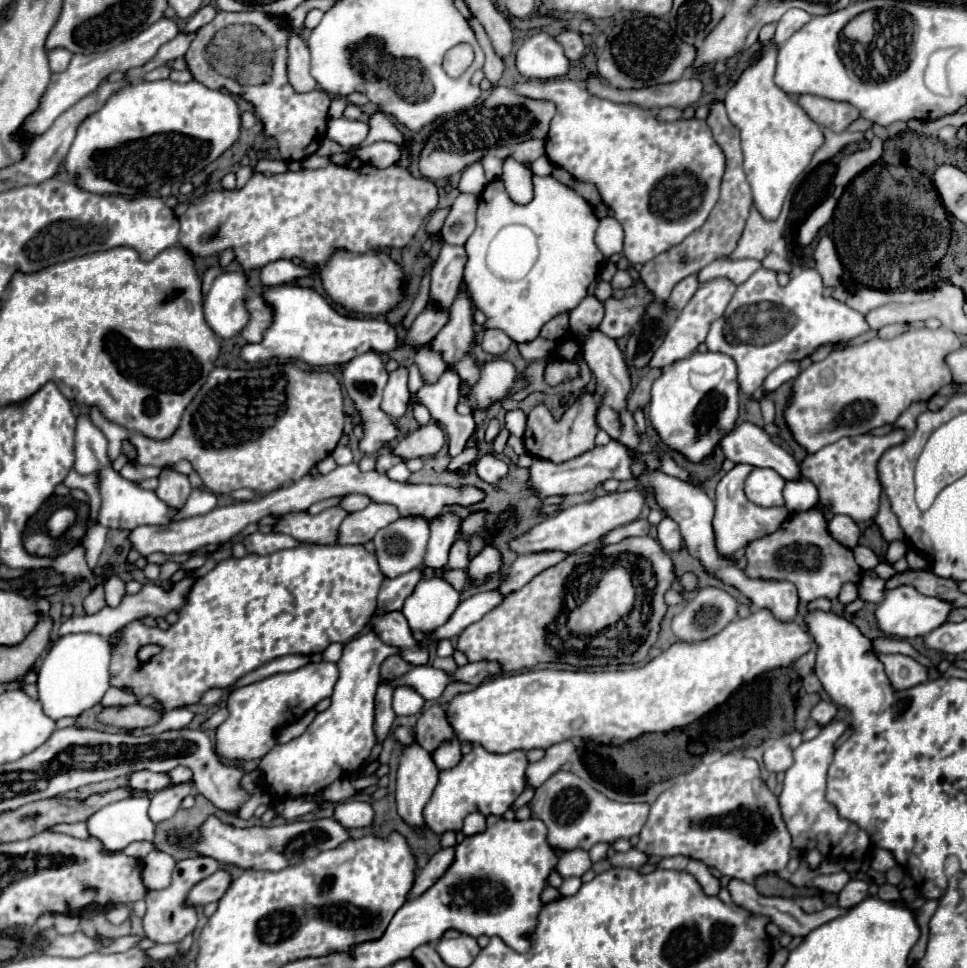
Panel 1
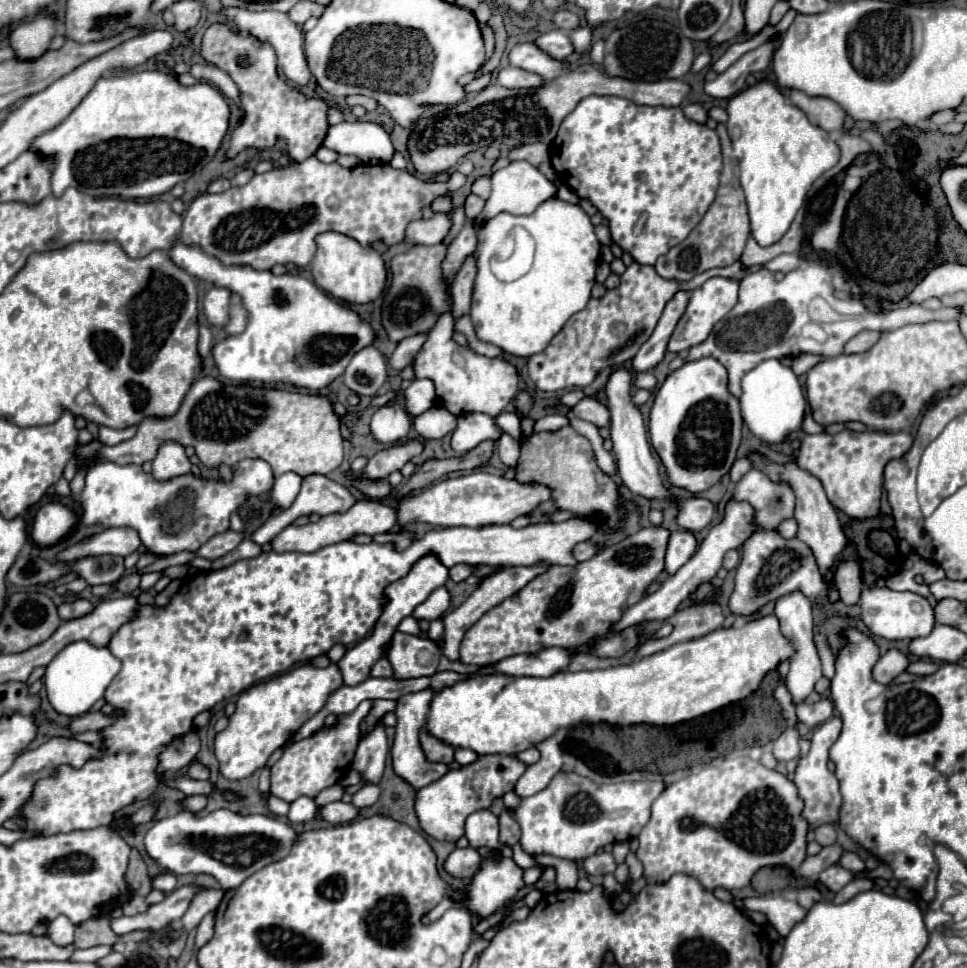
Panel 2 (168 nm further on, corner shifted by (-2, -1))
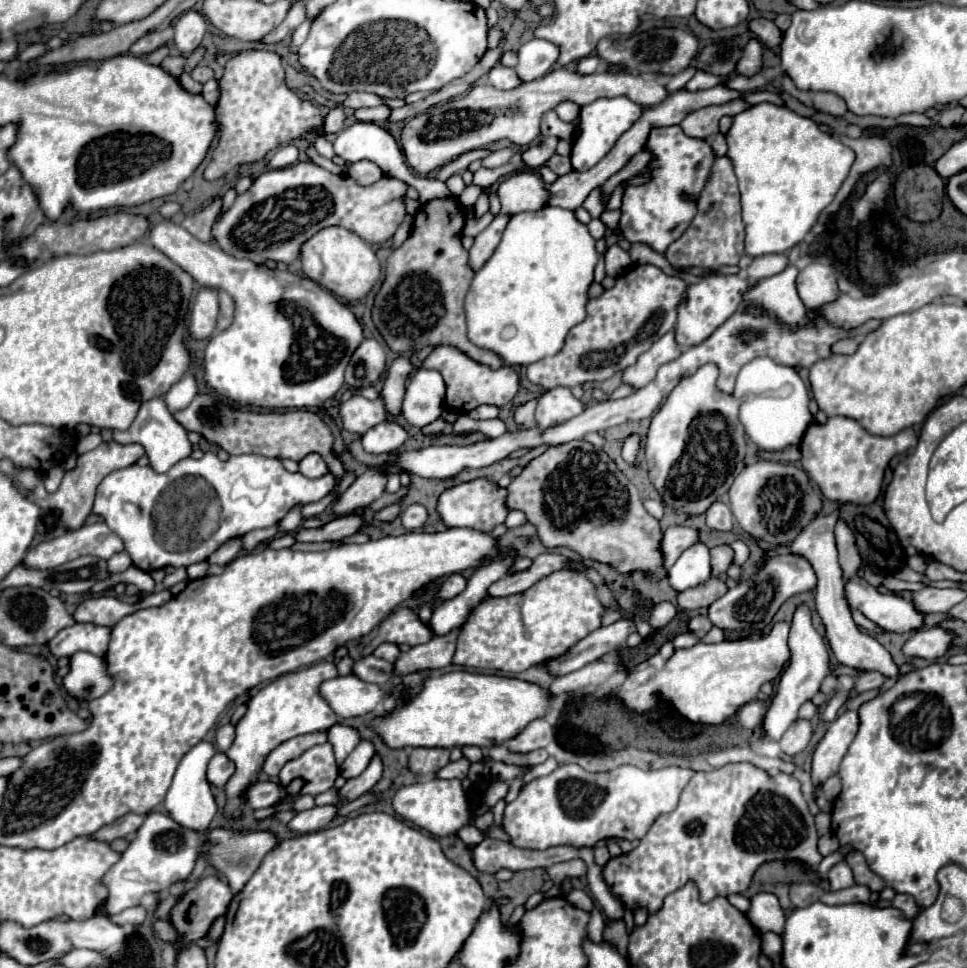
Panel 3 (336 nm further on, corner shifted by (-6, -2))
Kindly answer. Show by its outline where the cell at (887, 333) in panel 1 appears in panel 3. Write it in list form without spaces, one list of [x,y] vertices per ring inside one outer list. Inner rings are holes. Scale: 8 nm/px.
[[[844,338],[844,340],[838,340],[834,346],[832,346],[832,352],[834,354],[850,354],[850,352],[856,352],[858,350],[858,340],[856,338]]]

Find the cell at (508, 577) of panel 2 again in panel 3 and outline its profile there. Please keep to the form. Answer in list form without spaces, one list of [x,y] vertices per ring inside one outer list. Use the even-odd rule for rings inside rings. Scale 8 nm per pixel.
[[[454,628],[454,632],[448,632],[446,636],[434,636],[426,644],[412,646],[394,664],[396,674],[404,676],[408,672],[418,672],[418,670],[426,670],[426,668],[440,670],[440,668],[448,666],[456,652],[458,634],[460,634],[460,628]]]

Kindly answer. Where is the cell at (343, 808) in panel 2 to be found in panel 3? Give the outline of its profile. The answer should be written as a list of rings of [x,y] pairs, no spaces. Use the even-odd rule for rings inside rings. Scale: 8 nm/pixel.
[[[328,804],[328,806],[314,806],[312,810],[304,810],[298,812],[296,818],[292,818],[288,822],[288,826],[300,834],[306,832],[316,832],[324,826],[330,824],[330,820],[334,820],[338,816],[338,806],[336,804]]]

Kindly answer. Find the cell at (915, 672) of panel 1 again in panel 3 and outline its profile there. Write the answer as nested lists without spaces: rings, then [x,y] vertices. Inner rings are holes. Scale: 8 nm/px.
[[[864,672],[858,680],[856,680],[856,692],[866,692],[866,690],[874,690],[880,688],[886,682],[886,676],[882,676],[880,672]]]

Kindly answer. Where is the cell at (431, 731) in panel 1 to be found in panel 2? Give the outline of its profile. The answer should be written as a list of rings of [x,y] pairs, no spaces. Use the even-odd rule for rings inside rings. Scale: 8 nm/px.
[[[420,731],[420,745],[422,751],[426,755],[428,761],[436,761],[436,763],[452,763],[454,759],[454,747],[438,741],[436,737],[428,735],[428,731]]]

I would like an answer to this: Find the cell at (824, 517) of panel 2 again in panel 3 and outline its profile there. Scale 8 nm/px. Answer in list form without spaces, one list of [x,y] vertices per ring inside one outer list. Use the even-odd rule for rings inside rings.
[[[839,509],[835,510],[829,516],[816,516],[792,542],[790,550],[804,556],[816,576],[818,576],[818,586],[816,586],[816,612],[820,614],[824,626],[826,626],[826,638],[828,644],[836,656],[836,660],[844,666],[860,668],[860,670],[878,670],[880,674],[892,678],[898,674],[898,666],[892,662],[890,654],[886,652],[884,646],[878,644],[876,638],[870,634],[864,634],[858,630],[858,626],[852,620],[852,610],[849,607],[844,591],[844,581],[842,579],[842,570],[838,561],[838,550],[834,544],[834,524],[839,518]]]

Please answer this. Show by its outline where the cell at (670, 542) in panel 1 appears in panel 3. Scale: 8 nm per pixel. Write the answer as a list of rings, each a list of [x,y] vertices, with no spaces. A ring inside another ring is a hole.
[[[704,542],[692,544],[686,552],[680,554],[676,564],[668,570],[670,586],[676,592],[694,588],[706,582],[710,576],[710,550]]]

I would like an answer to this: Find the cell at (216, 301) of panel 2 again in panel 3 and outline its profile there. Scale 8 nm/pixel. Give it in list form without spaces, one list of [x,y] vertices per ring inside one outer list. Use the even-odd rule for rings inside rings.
[[[204,288],[196,294],[194,308],[192,308],[192,320],[190,320],[190,332],[194,338],[202,340],[212,336],[216,328],[218,318],[218,292],[212,288]]]

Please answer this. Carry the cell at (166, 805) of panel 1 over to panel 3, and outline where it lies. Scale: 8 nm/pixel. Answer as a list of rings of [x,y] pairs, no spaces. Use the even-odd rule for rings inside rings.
[[[126,814],[122,818],[118,818],[114,824],[108,824],[106,828],[100,828],[96,834],[92,834],[98,840],[106,840],[112,842],[116,838],[124,838],[128,834],[138,832],[138,828],[142,826],[142,816],[138,814]]]

